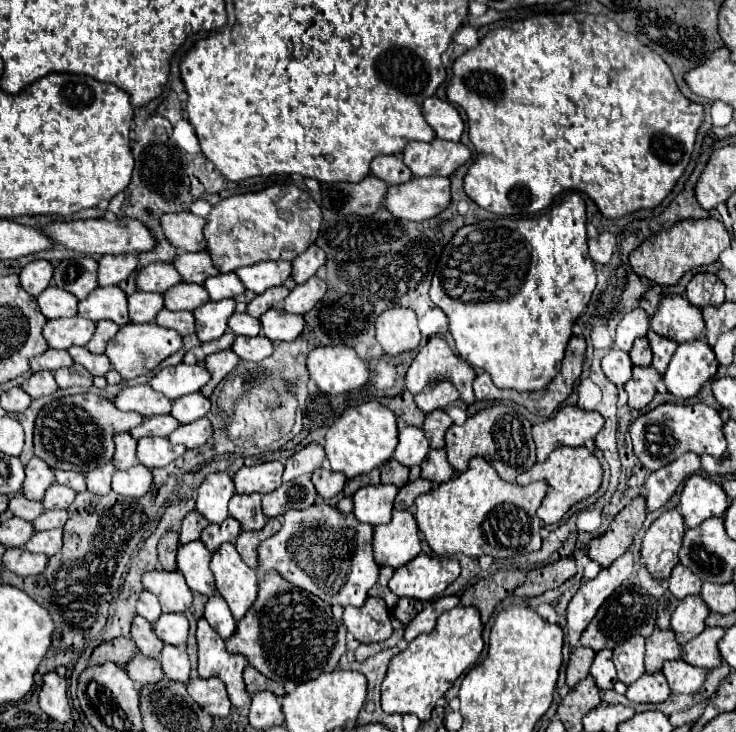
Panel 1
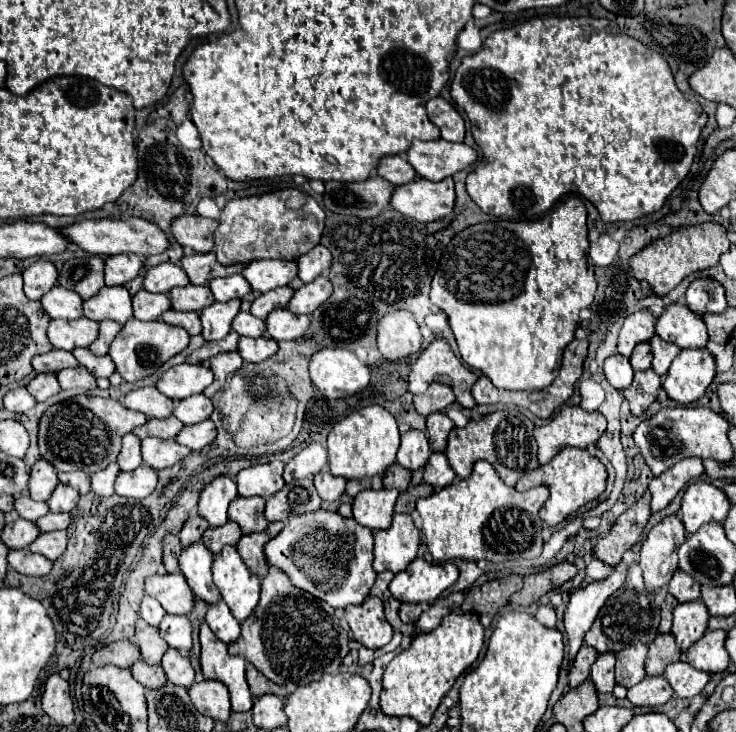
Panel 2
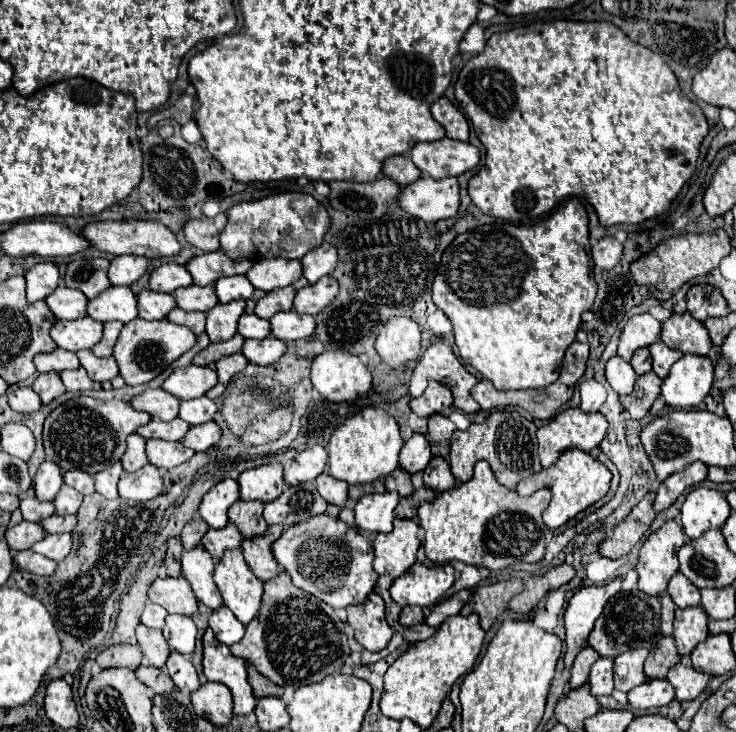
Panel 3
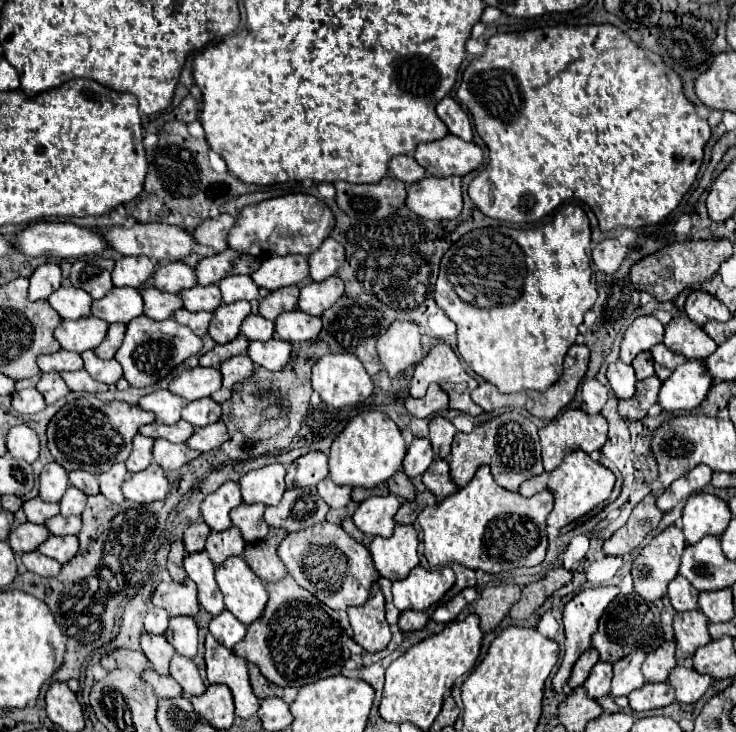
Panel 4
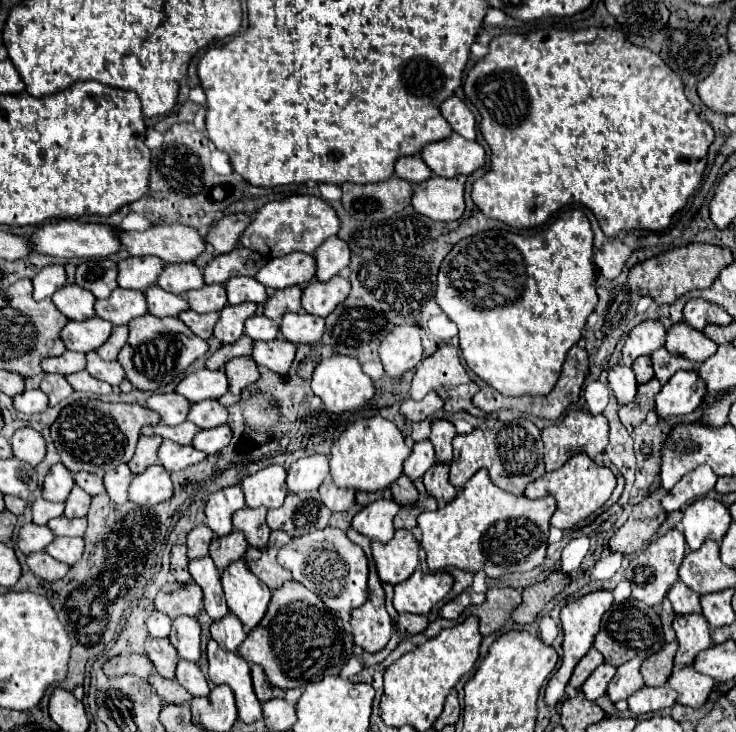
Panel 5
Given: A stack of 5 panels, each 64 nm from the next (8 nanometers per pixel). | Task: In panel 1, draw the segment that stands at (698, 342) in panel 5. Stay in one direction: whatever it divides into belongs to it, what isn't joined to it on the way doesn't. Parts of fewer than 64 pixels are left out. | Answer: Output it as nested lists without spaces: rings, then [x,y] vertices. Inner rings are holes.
[[[666,296],[652,316],[650,328],[664,338],[684,344],[702,338],[706,326],[702,320],[702,312],[684,296]]]

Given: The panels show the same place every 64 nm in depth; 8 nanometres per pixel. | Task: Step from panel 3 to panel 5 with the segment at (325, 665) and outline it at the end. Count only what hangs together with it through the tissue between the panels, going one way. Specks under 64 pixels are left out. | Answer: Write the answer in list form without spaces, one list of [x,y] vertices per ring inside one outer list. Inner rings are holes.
[[[290,580],[282,588],[272,592],[272,600],[264,620],[258,624],[258,628],[248,634],[248,638],[238,648],[238,654],[252,664],[260,664],[274,686],[290,690],[302,688],[310,682],[320,682],[324,676],[338,676],[342,666],[352,658],[352,646],[352,634],[342,628],[342,620],[332,610],[328,610],[326,604],[314,592]]]

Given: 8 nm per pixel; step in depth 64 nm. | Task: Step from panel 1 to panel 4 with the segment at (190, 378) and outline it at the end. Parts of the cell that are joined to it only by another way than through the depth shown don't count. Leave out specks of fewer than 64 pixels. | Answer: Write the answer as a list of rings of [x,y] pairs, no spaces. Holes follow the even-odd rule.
[[[190,368],[180,372],[176,380],[170,382],[170,392],[186,398],[188,402],[212,396],[222,386],[222,374],[216,368]]]

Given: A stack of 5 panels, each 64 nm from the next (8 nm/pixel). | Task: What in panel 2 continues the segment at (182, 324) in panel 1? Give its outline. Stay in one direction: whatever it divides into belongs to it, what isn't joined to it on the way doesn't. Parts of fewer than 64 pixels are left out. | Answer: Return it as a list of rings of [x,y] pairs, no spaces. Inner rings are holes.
[[[168,310],[162,314],[162,320],[172,326],[182,326],[190,334],[200,334],[200,316],[198,312],[178,312],[178,310]]]

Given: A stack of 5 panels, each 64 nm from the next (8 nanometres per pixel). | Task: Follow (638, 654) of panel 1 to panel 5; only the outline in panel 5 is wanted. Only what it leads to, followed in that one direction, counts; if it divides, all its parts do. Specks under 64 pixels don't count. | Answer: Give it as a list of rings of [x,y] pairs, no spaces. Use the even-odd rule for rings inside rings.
[[[634,658],[618,668],[616,676],[610,680],[608,690],[606,690],[612,702],[626,700],[628,696],[632,696],[636,690],[640,690],[644,686],[642,676],[640,676],[640,664],[642,664],[642,660]]]

